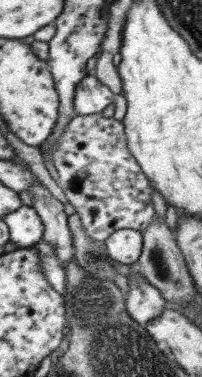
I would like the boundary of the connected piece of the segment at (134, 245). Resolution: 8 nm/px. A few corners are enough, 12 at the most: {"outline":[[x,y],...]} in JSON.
{"outline":[[116,230],[103,243],[110,259],[128,266],[142,250],[141,232]]}

